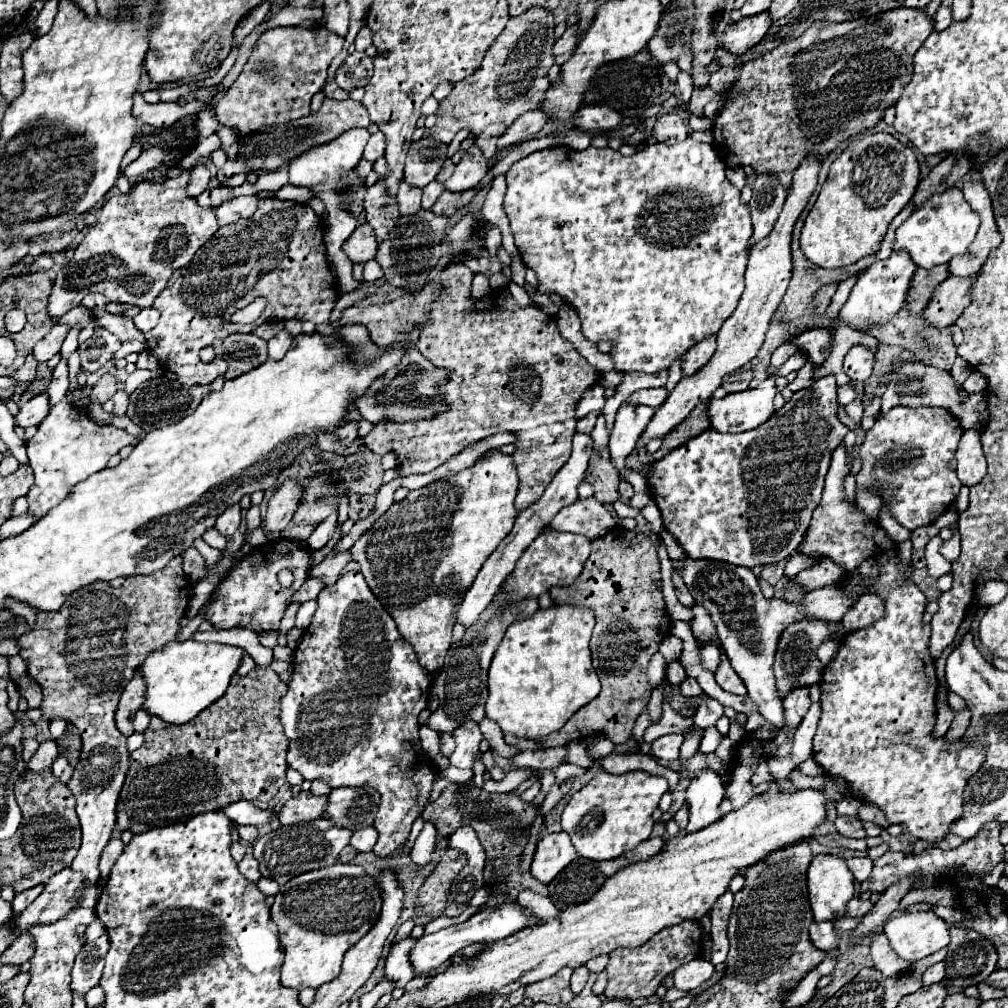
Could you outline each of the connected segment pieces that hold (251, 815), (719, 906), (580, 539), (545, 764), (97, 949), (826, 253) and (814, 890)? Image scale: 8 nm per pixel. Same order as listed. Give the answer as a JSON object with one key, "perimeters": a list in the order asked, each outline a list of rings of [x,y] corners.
{"perimeters":[[[[235,801],[227,809],[223,809],[227,817],[231,817],[233,823],[237,825],[255,825],[263,827],[273,821],[273,811],[271,809],[259,809],[249,801]]],[[[727,891],[711,909],[711,941],[713,941],[713,951],[711,951],[711,961],[723,963],[727,953],[729,953],[729,937],[727,936],[727,926],[729,913],[733,907],[733,893]]],[[[545,525],[541,533],[535,537],[535,541],[521,553],[521,557],[515,563],[515,569],[507,575],[493,601],[499,605],[511,605],[527,597],[537,599],[539,595],[547,593],[553,585],[573,585],[575,579],[581,575],[589,553],[591,541],[587,537],[575,533],[559,533]]],[[[564,747],[527,750],[520,752],[510,760],[515,767],[538,769],[554,769],[566,763],[567,750]]],[[[101,935],[93,943],[85,943],[77,953],[73,971],[71,971],[71,991],[85,995],[91,987],[95,987],[101,979],[101,971],[105,965],[105,953],[109,949],[109,937]]],[[[869,133],[851,141],[833,161],[827,181],[805,219],[799,237],[803,255],[823,269],[839,269],[875,253],[893,217],[913,197],[917,183],[917,157],[893,135]]],[[[815,855],[807,869],[807,889],[815,921],[845,915],[845,903],[855,893],[847,861],[839,855]]]]}

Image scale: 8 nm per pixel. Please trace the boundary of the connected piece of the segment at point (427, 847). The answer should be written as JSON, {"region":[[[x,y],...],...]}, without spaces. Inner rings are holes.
{"region":[[[433,821],[425,822],[423,831],[415,839],[415,845],[413,845],[413,851],[411,851],[413,861],[417,865],[425,865],[431,859],[431,851],[435,847],[435,833],[437,833],[437,829],[435,829]]]}

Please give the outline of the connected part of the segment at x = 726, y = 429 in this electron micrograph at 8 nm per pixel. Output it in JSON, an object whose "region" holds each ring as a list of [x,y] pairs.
{"region":[[[765,379],[755,389],[729,393],[723,399],[711,399],[707,405],[707,419],[711,429],[719,433],[741,433],[755,429],[767,421],[767,417],[771,417],[771,411],[775,411],[775,393],[775,381]]]}

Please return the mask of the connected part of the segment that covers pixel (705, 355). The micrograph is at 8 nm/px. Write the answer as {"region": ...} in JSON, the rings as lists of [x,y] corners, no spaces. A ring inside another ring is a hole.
{"region":[[[715,335],[705,337],[703,341],[699,341],[697,345],[693,345],[685,355],[683,355],[683,375],[693,375],[695,371],[699,371],[713,355],[715,351]]]}

